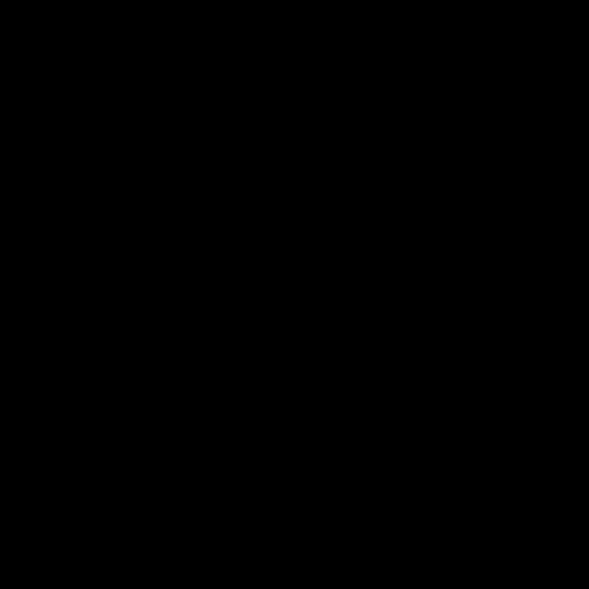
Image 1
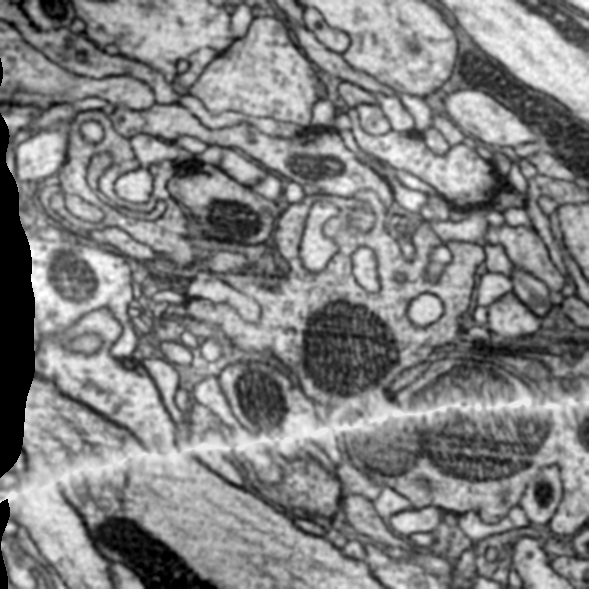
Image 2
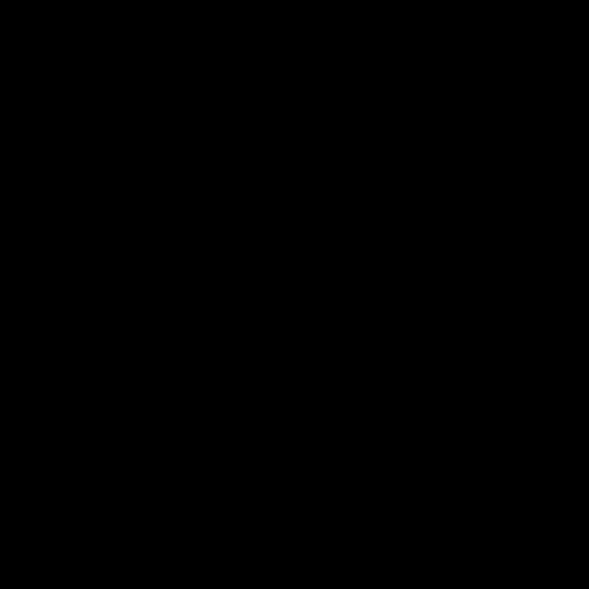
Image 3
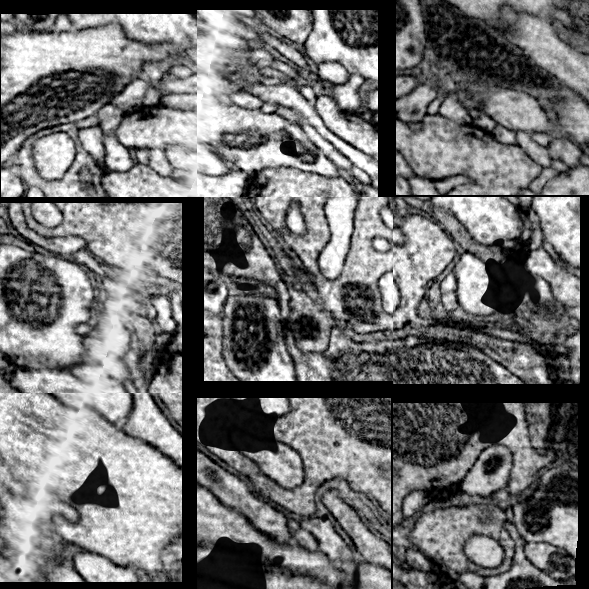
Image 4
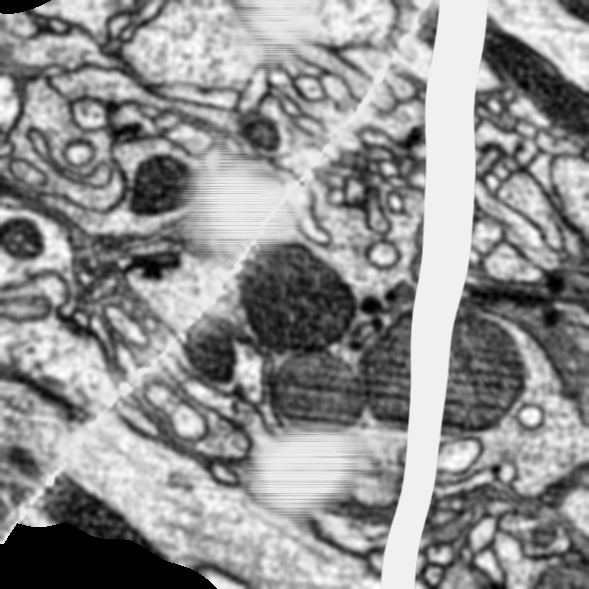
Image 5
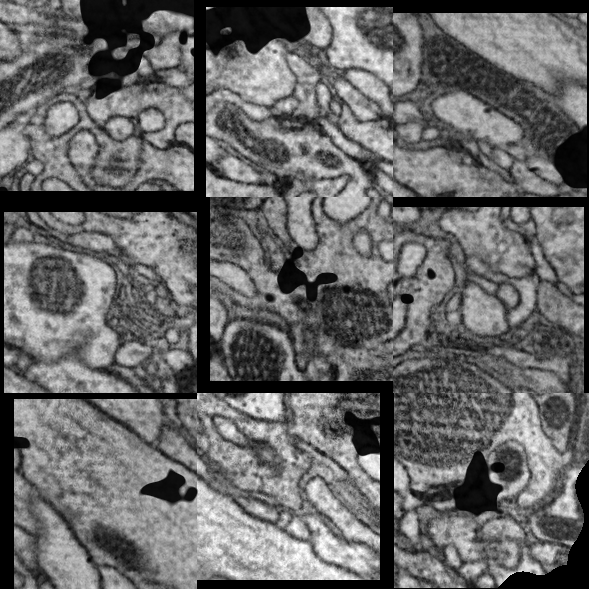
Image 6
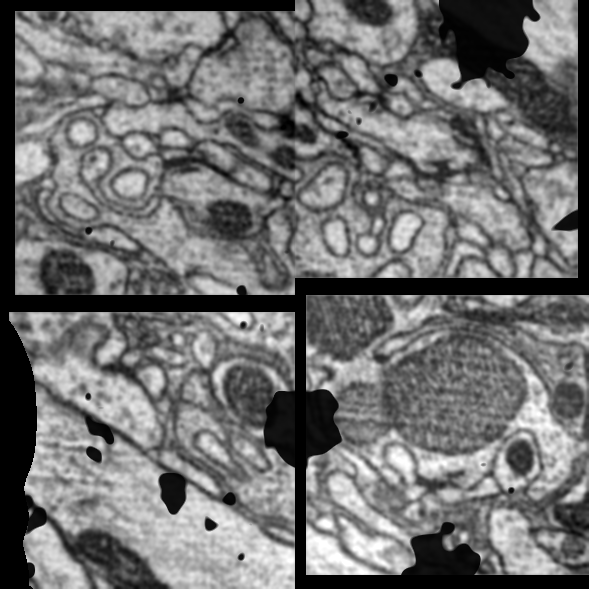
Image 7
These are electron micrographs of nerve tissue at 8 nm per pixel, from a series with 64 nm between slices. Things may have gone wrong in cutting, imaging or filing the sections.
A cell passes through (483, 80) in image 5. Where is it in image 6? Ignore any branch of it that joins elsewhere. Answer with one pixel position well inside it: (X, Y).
(464, 113)

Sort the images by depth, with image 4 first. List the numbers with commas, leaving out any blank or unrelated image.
4, 6, 7, 2, 5

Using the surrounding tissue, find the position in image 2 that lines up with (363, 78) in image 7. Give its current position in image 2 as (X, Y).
(397, 112)

